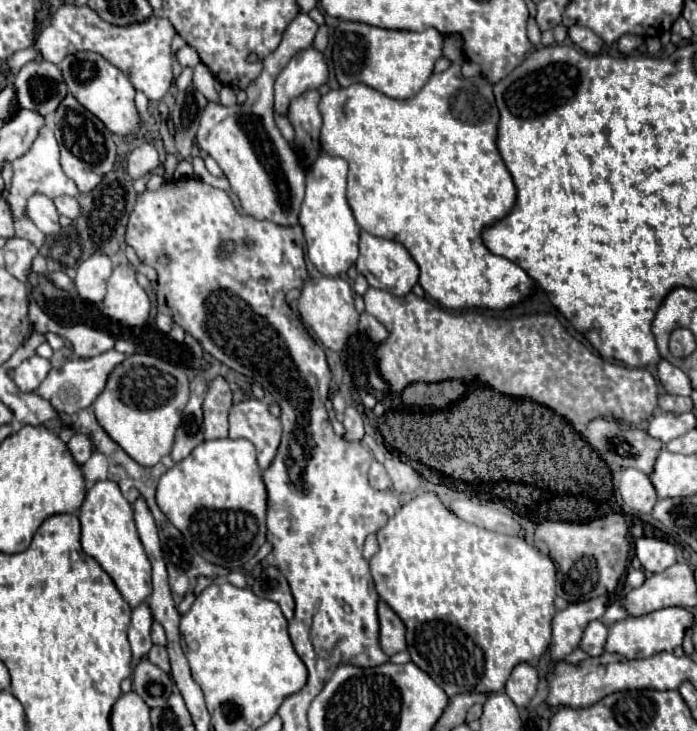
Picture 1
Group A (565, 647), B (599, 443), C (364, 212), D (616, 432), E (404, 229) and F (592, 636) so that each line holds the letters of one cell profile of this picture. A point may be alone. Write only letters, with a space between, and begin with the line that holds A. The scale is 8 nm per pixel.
A
B D
C E
F

